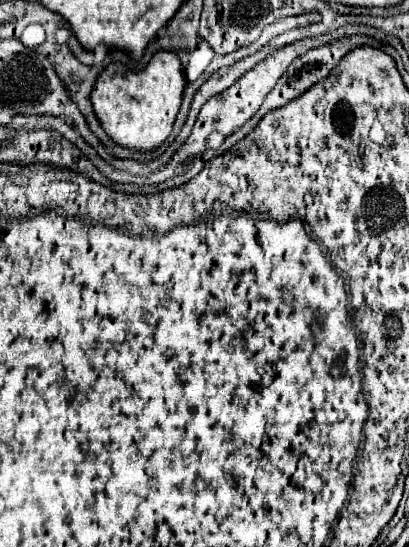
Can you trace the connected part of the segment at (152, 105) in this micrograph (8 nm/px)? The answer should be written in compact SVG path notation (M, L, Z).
M160 50L140 72L124 70L120 62L108 64L98 74L90 100L96 118L100 120L104 132L108 132L112 142L128 150L152 152L172 134L172 126L180 110L184 86L186 86L186 78L182 74L178 56Z

